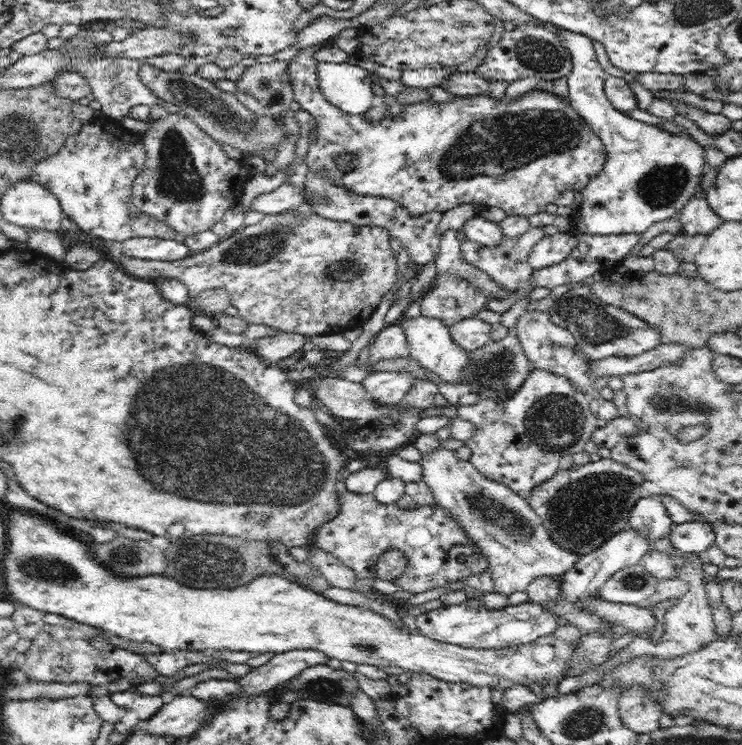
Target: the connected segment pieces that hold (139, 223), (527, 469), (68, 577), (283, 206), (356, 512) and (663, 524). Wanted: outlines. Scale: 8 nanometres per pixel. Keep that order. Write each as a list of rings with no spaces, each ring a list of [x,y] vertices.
[[[98,118],[83,124],[77,133],[72,132],[64,142],[64,146],[54,156],[40,160],[32,170],[31,179],[44,185],[56,196],[63,214],[70,220],[74,220],[88,239],[100,237],[109,243],[114,240],[123,243],[132,237],[174,239],[177,232],[168,223],[140,211],[132,202],[132,186],[144,168],[146,155],[142,134],[126,130],[120,122]]]
[[[532,369],[530,377],[516,390],[516,394],[508,396],[500,404],[491,398],[484,398],[473,405],[458,405],[457,414],[475,426],[474,436],[465,442],[472,451],[469,461],[473,467],[486,478],[505,484],[527,500],[534,488],[550,480],[559,471],[558,464],[562,457],[584,451],[597,428],[597,416],[589,407],[588,395],[574,388],[566,376],[538,369]]]
[[[13,507],[10,514],[8,514],[6,532],[8,552],[6,552],[6,556],[4,556],[3,560],[5,585],[10,594],[16,599],[16,603],[19,603],[20,605],[28,605],[36,610],[41,610],[44,613],[67,616],[69,619],[74,619],[94,628],[100,628],[106,634],[116,635],[120,638],[125,638],[126,640],[133,640],[139,643],[146,641],[152,642],[152,644],[158,644],[164,653],[192,650],[209,651],[213,653],[216,650],[223,649],[237,650],[238,652],[258,652],[258,654],[274,652],[275,656],[268,660],[268,662],[261,666],[252,668],[252,670],[245,676],[238,679],[238,684],[240,684],[240,688],[242,688],[242,692],[244,692],[246,696],[258,696],[258,694],[264,694],[264,692],[276,688],[278,684],[284,684],[286,680],[292,680],[294,676],[298,676],[298,674],[300,674],[300,672],[306,667],[318,664],[328,664],[330,658],[349,660],[350,662],[355,662],[360,668],[365,665],[376,665],[380,667],[398,666],[398,668],[403,668],[404,671],[410,670],[412,673],[425,672],[434,678],[445,680],[449,683],[465,682],[474,686],[489,686],[491,689],[496,688],[503,691],[506,688],[514,686],[514,684],[540,682],[540,684],[545,685],[550,681],[558,683],[558,680],[561,681],[562,678],[564,678],[563,674],[567,670],[567,662],[571,659],[575,648],[578,646],[578,642],[564,642],[563,640],[556,638],[553,633],[557,626],[555,621],[557,616],[552,614],[547,608],[541,606],[541,604],[536,604],[535,602],[530,601],[526,601],[519,605],[508,604],[502,609],[489,609],[484,605],[480,605],[478,608],[472,608],[465,605],[465,601],[456,605],[443,605],[434,610],[419,614],[416,619],[419,632],[418,634],[411,634],[406,626],[400,628],[399,626],[392,624],[392,622],[387,618],[384,618],[381,614],[376,614],[376,612],[360,608],[359,606],[350,606],[348,604],[334,602],[334,600],[326,598],[323,594],[314,592],[311,588],[305,587],[304,585],[288,581],[288,579],[278,576],[278,574],[265,574],[265,576],[260,576],[258,579],[252,580],[248,585],[230,589],[188,587],[186,585],[180,585],[174,578],[164,577],[162,574],[135,578],[122,577],[120,574],[114,574],[107,568],[104,568],[103,564],[98,564],[94,555],[91,553],[91,549],[88,549],[88,544],[82,540],[78,540],[72,536],[66,536],[66,534],[57,529],[54,522],[42,518],[42,515],[34,512],[26,512],[16,507]]]
[[[286,182],[272,192],[257,196],[246,210],[262,212],[264,215],[294,210],[304,202],[301,190],[297,185]]]
[[[343,489],[339,494],[339,511],[332,520],[322,524],[315,532],[314,546],[321,548],[328,554],[333,554],[342,564],[350,567],[356,579],[374,577],[376,562],[384,551],[397,548],[407,558],[405,571],[400,578],[392,580],[396,586],[410,594],[416,595],[433,588],[447,588],[451,582],[482,574],[488,568],[488,559],[482,554],[466,529],[451,516],[451,512],[438,504],[432,506],[416,506],[414,509],[405,509],[397,502],[382,504],[374,493],[358,494]]]
[[[646,495],[632,508],[629,526],[655,543],[670,534],[673,525],[670,516],[660,497]]]

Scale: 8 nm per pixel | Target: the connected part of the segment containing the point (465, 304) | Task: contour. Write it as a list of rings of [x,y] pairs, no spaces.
[[[437,273],[432,287],[426,290],[418,300],[422,316],[442,320],[442,323],[450,328],[462,320],[476,317],[481,311],[486,311],[491,294],[476,287],[470,279],[465,279],[452,273]]]

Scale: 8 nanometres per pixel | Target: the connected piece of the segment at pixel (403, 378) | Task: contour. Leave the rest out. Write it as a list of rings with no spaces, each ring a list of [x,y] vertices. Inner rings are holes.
[[[373,372],[360,383],[378,404],[398,405],[416,379],[406,372]]]

